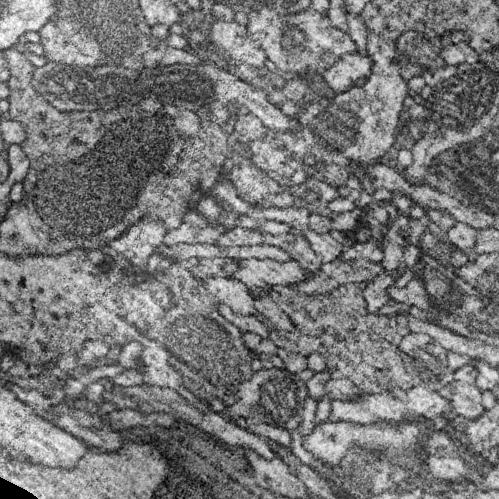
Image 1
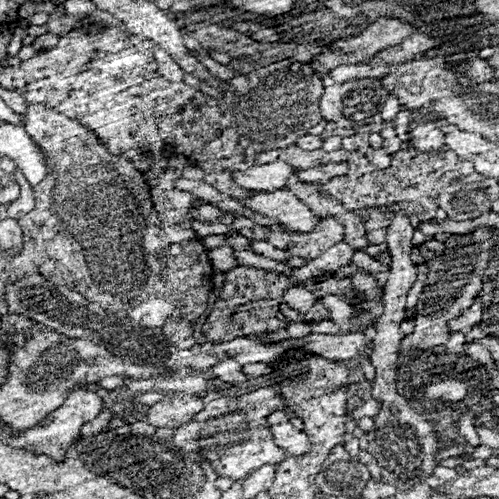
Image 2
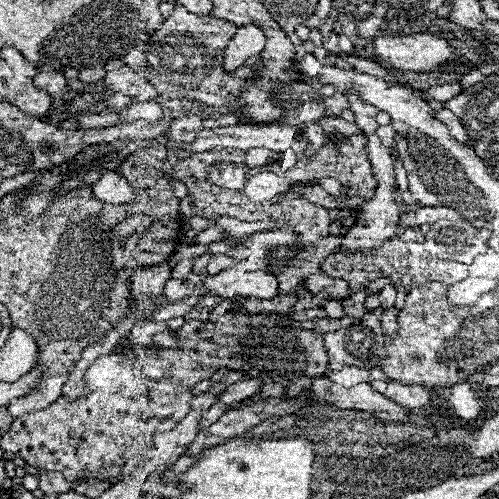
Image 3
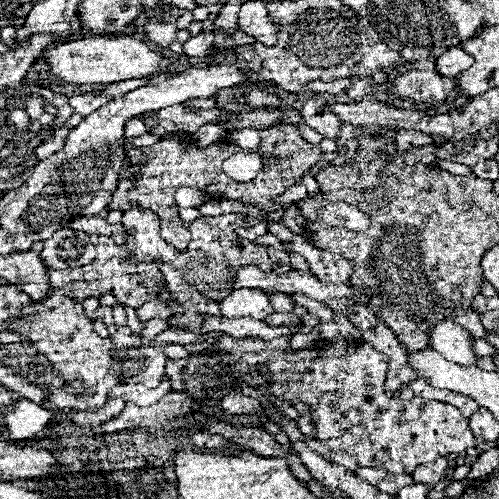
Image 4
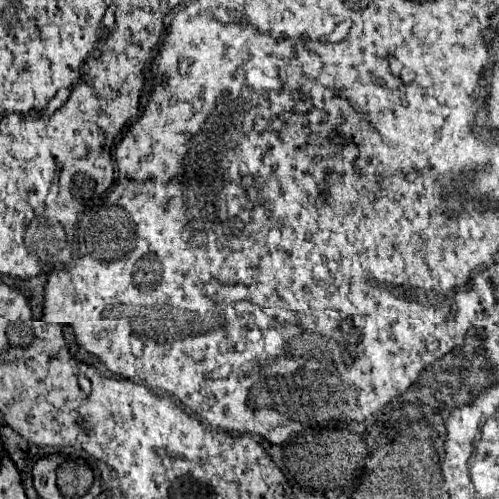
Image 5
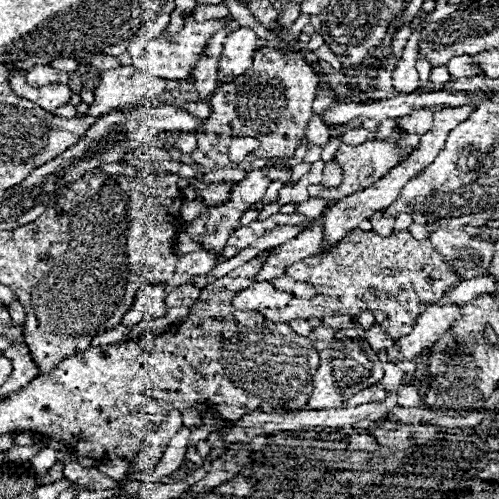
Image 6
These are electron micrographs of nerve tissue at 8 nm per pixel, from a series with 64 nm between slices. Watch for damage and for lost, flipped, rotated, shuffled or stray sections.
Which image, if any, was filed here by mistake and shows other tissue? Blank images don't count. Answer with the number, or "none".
5

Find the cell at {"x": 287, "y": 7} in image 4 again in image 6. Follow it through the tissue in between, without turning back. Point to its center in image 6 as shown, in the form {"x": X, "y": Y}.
{"x": 174, "y": 57}

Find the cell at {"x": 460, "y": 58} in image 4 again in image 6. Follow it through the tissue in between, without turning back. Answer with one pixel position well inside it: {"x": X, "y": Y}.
{"x": 39, "y": 76}

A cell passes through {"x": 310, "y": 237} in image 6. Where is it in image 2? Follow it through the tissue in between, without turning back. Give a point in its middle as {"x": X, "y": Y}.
{"x": 283, "y": 206}

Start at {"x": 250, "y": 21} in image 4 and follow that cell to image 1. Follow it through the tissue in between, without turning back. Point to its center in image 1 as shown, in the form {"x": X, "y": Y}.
{"x": 342, "y": 77}

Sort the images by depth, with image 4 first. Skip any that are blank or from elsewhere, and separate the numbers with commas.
4, 3, 2, 1, 6

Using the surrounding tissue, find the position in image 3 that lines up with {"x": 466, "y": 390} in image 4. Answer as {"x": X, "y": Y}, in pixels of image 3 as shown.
{"x": 12, "y": 399}

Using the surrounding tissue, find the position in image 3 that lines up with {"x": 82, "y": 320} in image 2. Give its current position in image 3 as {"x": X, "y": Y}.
{"x": 46, "y": 189}

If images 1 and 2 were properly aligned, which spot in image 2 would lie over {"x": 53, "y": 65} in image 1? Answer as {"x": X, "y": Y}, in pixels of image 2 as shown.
{"x": 13, "y": 308}

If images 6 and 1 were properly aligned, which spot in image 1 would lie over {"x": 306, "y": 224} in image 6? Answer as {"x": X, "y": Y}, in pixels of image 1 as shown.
{"x": 311, "y": 257}

